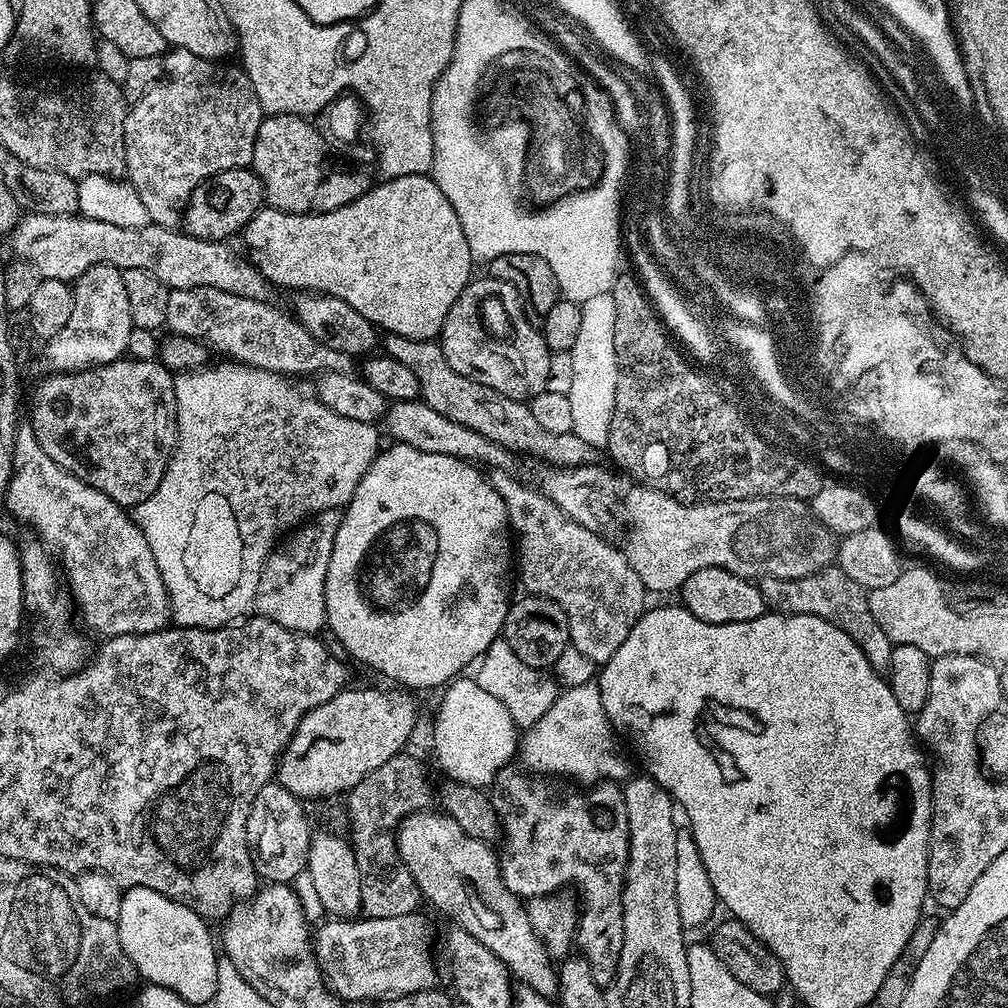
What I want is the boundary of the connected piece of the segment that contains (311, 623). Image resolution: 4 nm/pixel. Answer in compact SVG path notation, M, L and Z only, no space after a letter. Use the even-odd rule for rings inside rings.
M339 508L320 512L273 548L258 578L254 608L259 615L295 632L316 634L321 631L319 628L325 627L328 618L326 570L330 570L330 554L334 550L334 534L338 534L341 515Z

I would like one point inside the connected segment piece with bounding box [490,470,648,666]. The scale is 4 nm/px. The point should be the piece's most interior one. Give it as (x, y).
(603, 597)

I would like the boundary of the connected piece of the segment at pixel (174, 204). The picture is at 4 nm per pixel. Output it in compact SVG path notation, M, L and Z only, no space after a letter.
M181 48L165 52L162 59L164 74L160 81L128 109L124 123L124 167L133 190L142 198L142 206L146 206L149 221L172 226L181 219L190 194L194 194L203 180L211 180L219 172L231 168L251 165L258 126L266 113L243 67L228 64L232 62L198 58L198 54Z

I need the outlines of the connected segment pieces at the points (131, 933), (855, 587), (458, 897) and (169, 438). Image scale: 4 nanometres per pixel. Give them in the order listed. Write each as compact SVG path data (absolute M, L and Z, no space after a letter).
M150 888L127 889L122 895L120 917L115 921L122 950L130 962L134 962L136 975L141 981L178 994L189 1006L215 1001L218 944L212 941L209 921Z
M829 566L806 578L793 580L765 576L759 581L758 587L765 605L773 613L782 616L817 616L838 626L843 632L850 634L850 638L854 638L876 672L887 673L894 647L892 640L886 638L886 630L882 630L882 626L874 622L874 614L870 614L869 589L854 582L854 578L847 576L839 566Z
M432 811L413 812L396 829L396 849L400 851L402 862L419 886L421 897L427 903L429 900L438 911L445 912L450 919L456 920L452 922L490 949L523 987L533 988L538 994L549 998L555 997L560 987L557 965L549 956L539 934L532 928L527 907L522 903L521 897L505 882L497 853L492 853L493 845L464 833L458 822L443 811Z
M121 358L109 364L97 364L94 368L84 368L81 372L54 372L45 377L45 380L32 392L30 423L32 432L38 438L38 446L42 446L42 450L46 450L46 454L50 458L54 458L54 462L58 462L58 466L62 466L68 472L73 472L88 487L102 490L102 494L106 494L121 508L132 510L136 505L146 502L146 498L150 498L150 494L154 494L154 490L158 490L168 469L168 460L171 458L173 450L176 449L176 382L173 373L156 358L151 360Z

